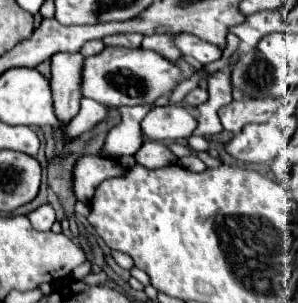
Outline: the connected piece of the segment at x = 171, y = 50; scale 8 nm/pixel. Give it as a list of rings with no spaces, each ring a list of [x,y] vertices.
[[[154,34],[146,36],[142,42],[144,50],[156,50],[158,54],[164,54],[164,58],[170,58],[170,62],[176,62],[180,58],[180,52],[172,44],[172,34]]]

